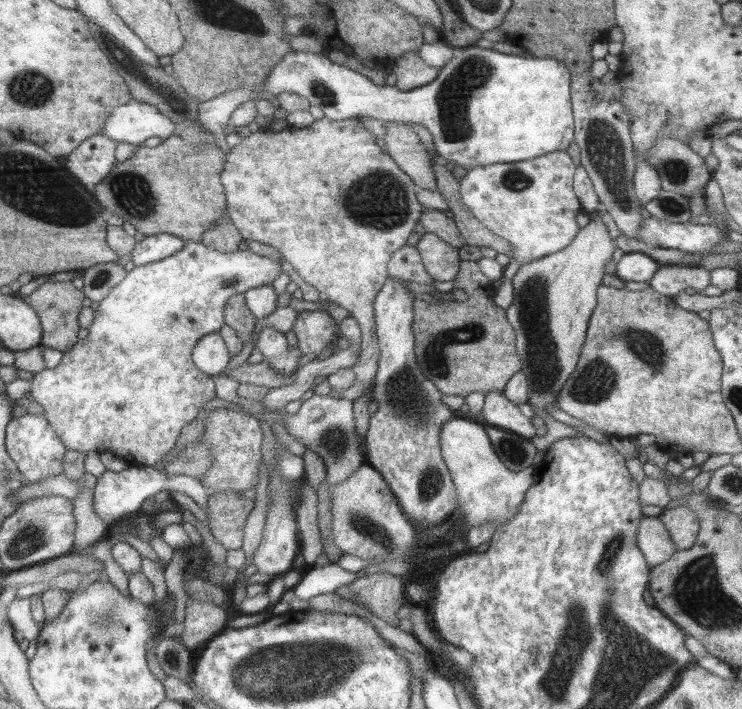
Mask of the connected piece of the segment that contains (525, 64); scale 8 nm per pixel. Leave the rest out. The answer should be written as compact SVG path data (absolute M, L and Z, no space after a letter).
M474 44L457 48L454 58L439 71L434 82L404 91L396 86L378 86L370 78L332 62L326 54L293 50L270 71L262 90L275 96L283 92L299 94L311 105L322 108L326 118L335 121L367 116L385 123L422 124L432 134L438 155L446 162L454 162L469 170L476 165L520 162L557 150L567 150L575 140L575 118L570 90L571 73L564 65L557 58L505 54Z

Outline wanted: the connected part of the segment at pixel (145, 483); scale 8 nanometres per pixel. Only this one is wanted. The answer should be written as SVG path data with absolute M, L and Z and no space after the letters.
M132 465L126 470L120 472L114 472L107 470L100 478L97 479L97 484L94 489L94 510L96 514L106 524L113 524L117 520L121 520L124 516L132 515L141 510L146 499L154 497L160 492L182 492L190 496L200 508L205 511L208 508L208 498L210 493L199 482L198 478L188 476L187 474L178 474L178 476L172 476L170 478L165 474L166 470L158 471L154 469L154 466L147 465Z

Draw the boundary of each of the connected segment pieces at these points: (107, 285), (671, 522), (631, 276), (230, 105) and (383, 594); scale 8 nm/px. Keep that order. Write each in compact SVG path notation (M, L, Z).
M104 262L82 271L83 292L94 302L100 302L127 275L121 265Z
M688 505L665 510L660 516L667 526L677 550L689 550L700 530L699 516Z
M642 252L624 253L617 264L615 275L623 281L650 281L661 263Z
M250 89L231 90L212 100L199 103L197 120L206 132L213 134L215 144L228 153L231 148L226 143L227 135L224 129L227 128L227 124L230 124L232 113L242 102L255 101L258 96L259 92Z
M375 572L357 578L349 584L350 590L364 603L372 614L382 618L389 625L396 626L400 620L395 612L406 604L402 575Z

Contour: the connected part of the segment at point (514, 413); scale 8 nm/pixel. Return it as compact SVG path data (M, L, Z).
M496 389L485 394L483 406L484 423L503 429L506 432L514 432L524 438L535 439L536 428L520 409L511 400L506 398L503 391Z

